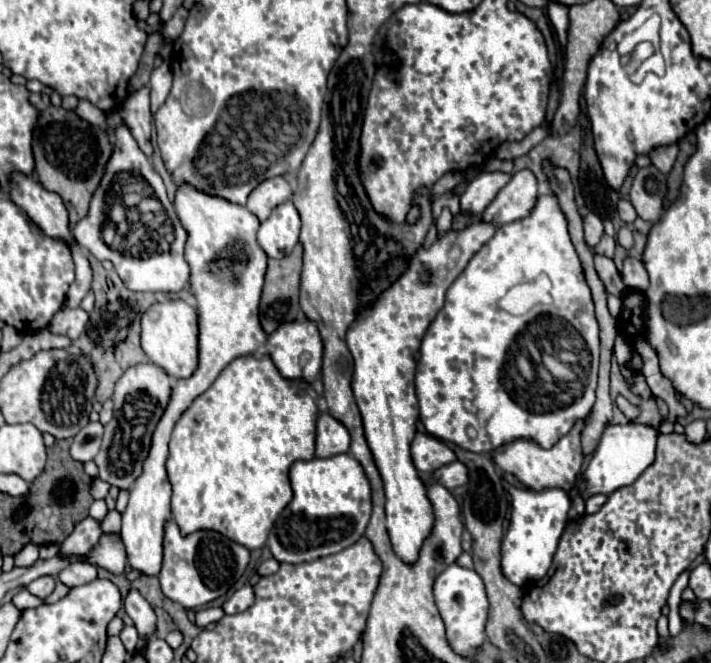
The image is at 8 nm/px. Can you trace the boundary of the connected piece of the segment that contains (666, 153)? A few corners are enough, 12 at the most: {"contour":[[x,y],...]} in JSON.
{"contour":[[673,145],[659,147],[651,151],[653,165],[661,173],[671,171],[679,147]]}

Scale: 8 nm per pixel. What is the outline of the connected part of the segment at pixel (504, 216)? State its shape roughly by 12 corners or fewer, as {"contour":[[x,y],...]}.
{"contour":[[517,171],[483,211],[483,221],[505,225],[529,215],[537,179]]}

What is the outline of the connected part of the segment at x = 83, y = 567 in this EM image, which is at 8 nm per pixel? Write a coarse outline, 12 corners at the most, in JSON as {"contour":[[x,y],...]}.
{"contour":[[73,563],[57,575],[69,589],[97,579],[89,563]]}

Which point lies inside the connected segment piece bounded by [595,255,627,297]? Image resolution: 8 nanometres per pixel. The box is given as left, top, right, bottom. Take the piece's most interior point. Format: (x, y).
(606, 269)

